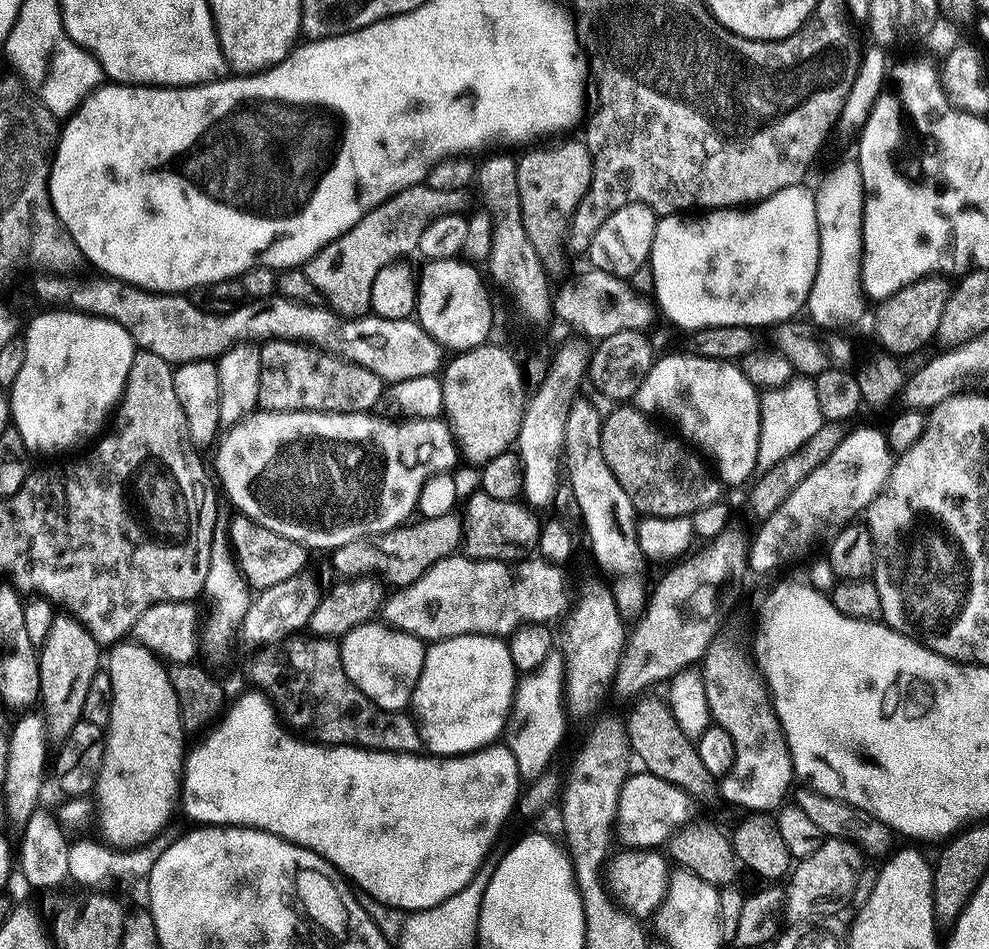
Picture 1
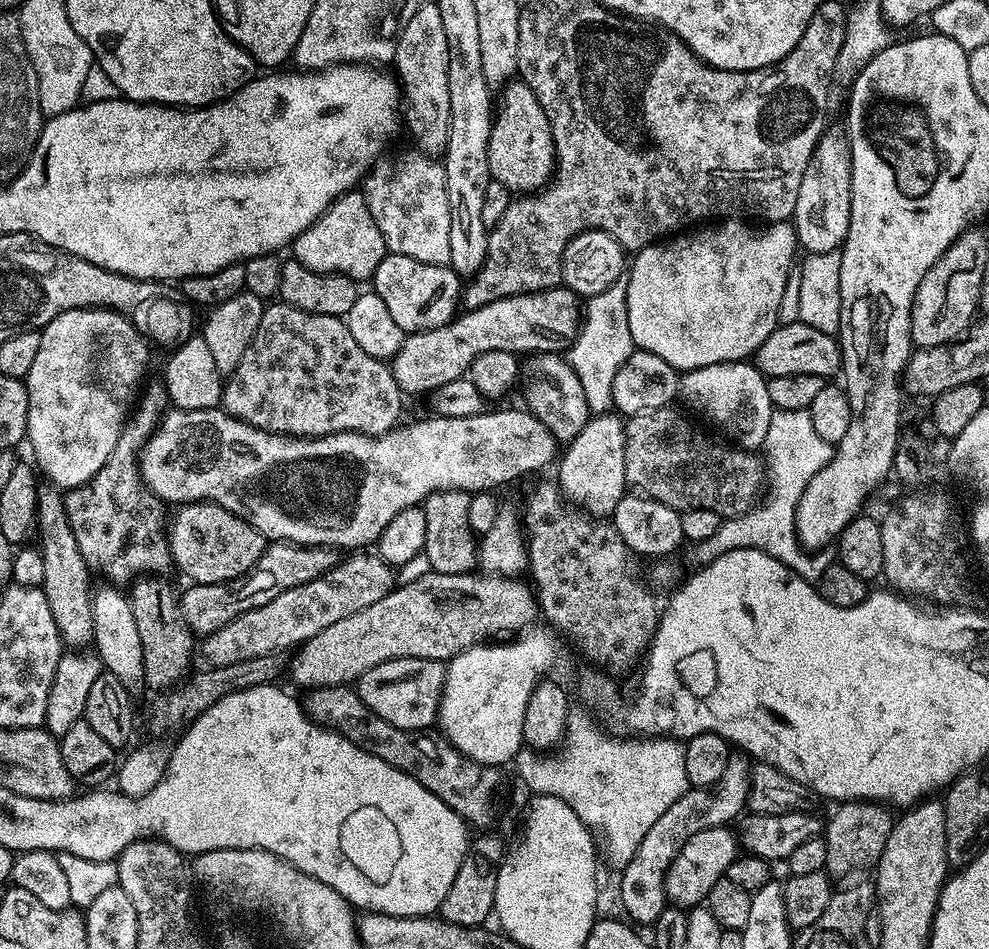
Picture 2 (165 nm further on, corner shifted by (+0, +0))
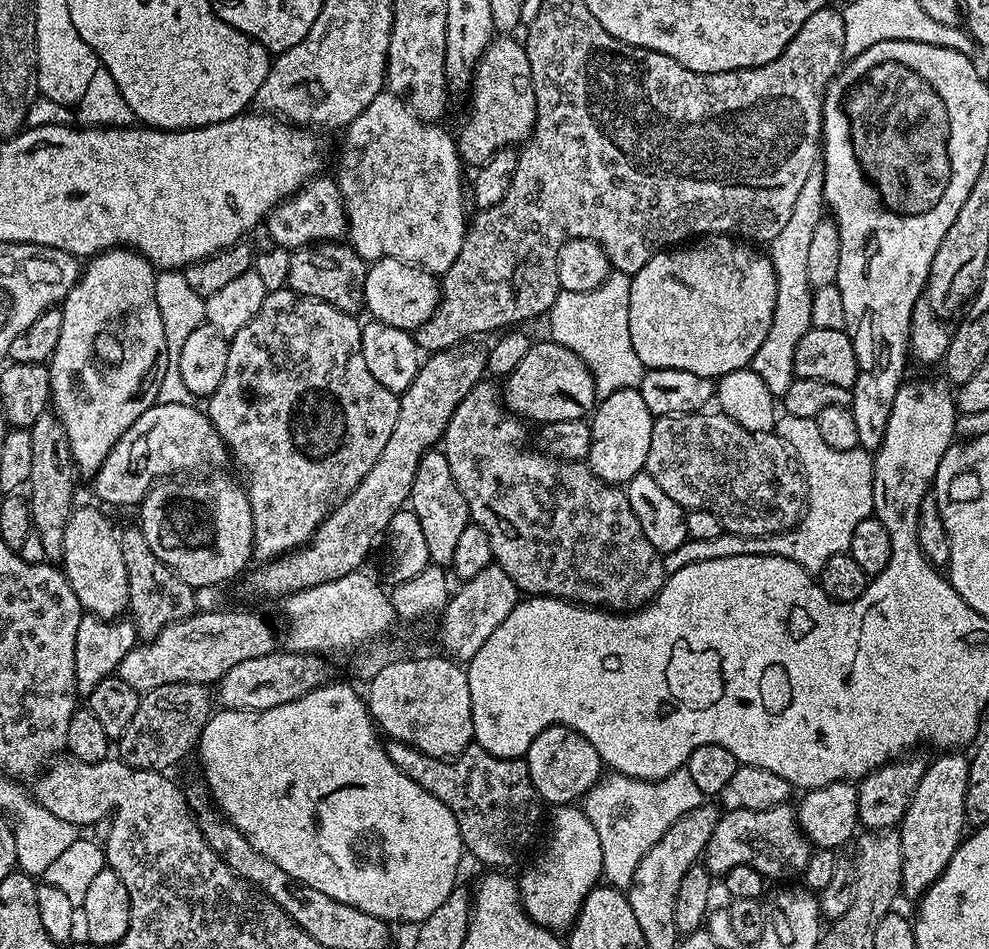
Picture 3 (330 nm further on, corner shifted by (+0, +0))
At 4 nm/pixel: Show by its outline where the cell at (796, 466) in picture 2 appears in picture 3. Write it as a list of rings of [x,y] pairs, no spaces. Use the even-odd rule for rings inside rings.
[[[781,415],[776,421],[775,431],[792,449],[808,481],[808,502],[803,514],[808,524],[804,524],[804,536],[787,536],[784,532],[784,552],[788,552],[785,558],[789,560],[796,556],[794,563],[802,565],[808,573],[816,574],[823,561],[847,553],[850,538],[854,538],[854,526],[873,515],[874,460],[861,447],[843,452],[826,446],[815,420],[810,418]]]

